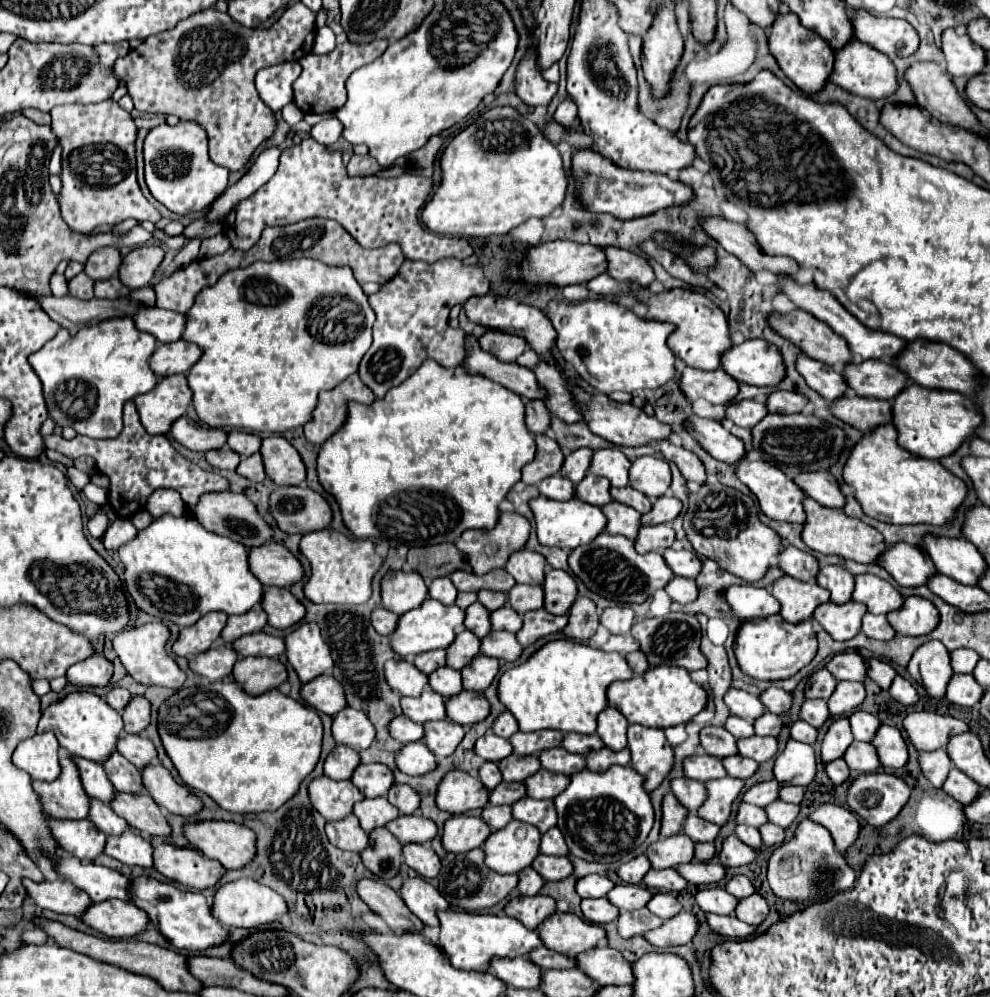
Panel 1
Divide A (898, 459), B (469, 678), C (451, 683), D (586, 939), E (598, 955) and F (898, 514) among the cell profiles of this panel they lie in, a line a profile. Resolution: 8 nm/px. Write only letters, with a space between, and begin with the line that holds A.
A F
B
C
D
E

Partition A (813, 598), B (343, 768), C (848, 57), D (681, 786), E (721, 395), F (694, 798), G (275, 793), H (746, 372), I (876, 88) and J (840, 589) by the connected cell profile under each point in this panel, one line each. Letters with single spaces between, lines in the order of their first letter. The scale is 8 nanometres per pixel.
A
B
C I
D F
E
G
H
J

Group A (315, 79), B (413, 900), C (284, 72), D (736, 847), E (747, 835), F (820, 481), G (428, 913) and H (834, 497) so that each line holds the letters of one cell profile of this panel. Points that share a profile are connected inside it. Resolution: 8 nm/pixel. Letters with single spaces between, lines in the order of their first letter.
A
B G
C
D
E
F H

